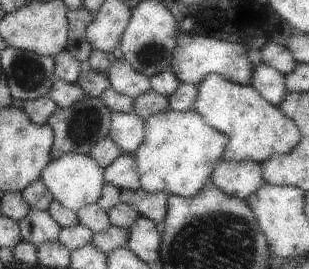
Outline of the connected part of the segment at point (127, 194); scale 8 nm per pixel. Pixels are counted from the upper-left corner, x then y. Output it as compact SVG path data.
M120 189L120 202L134 208L139 216L149 217L161 224L166 217L168 192L148 193L143 189Z

